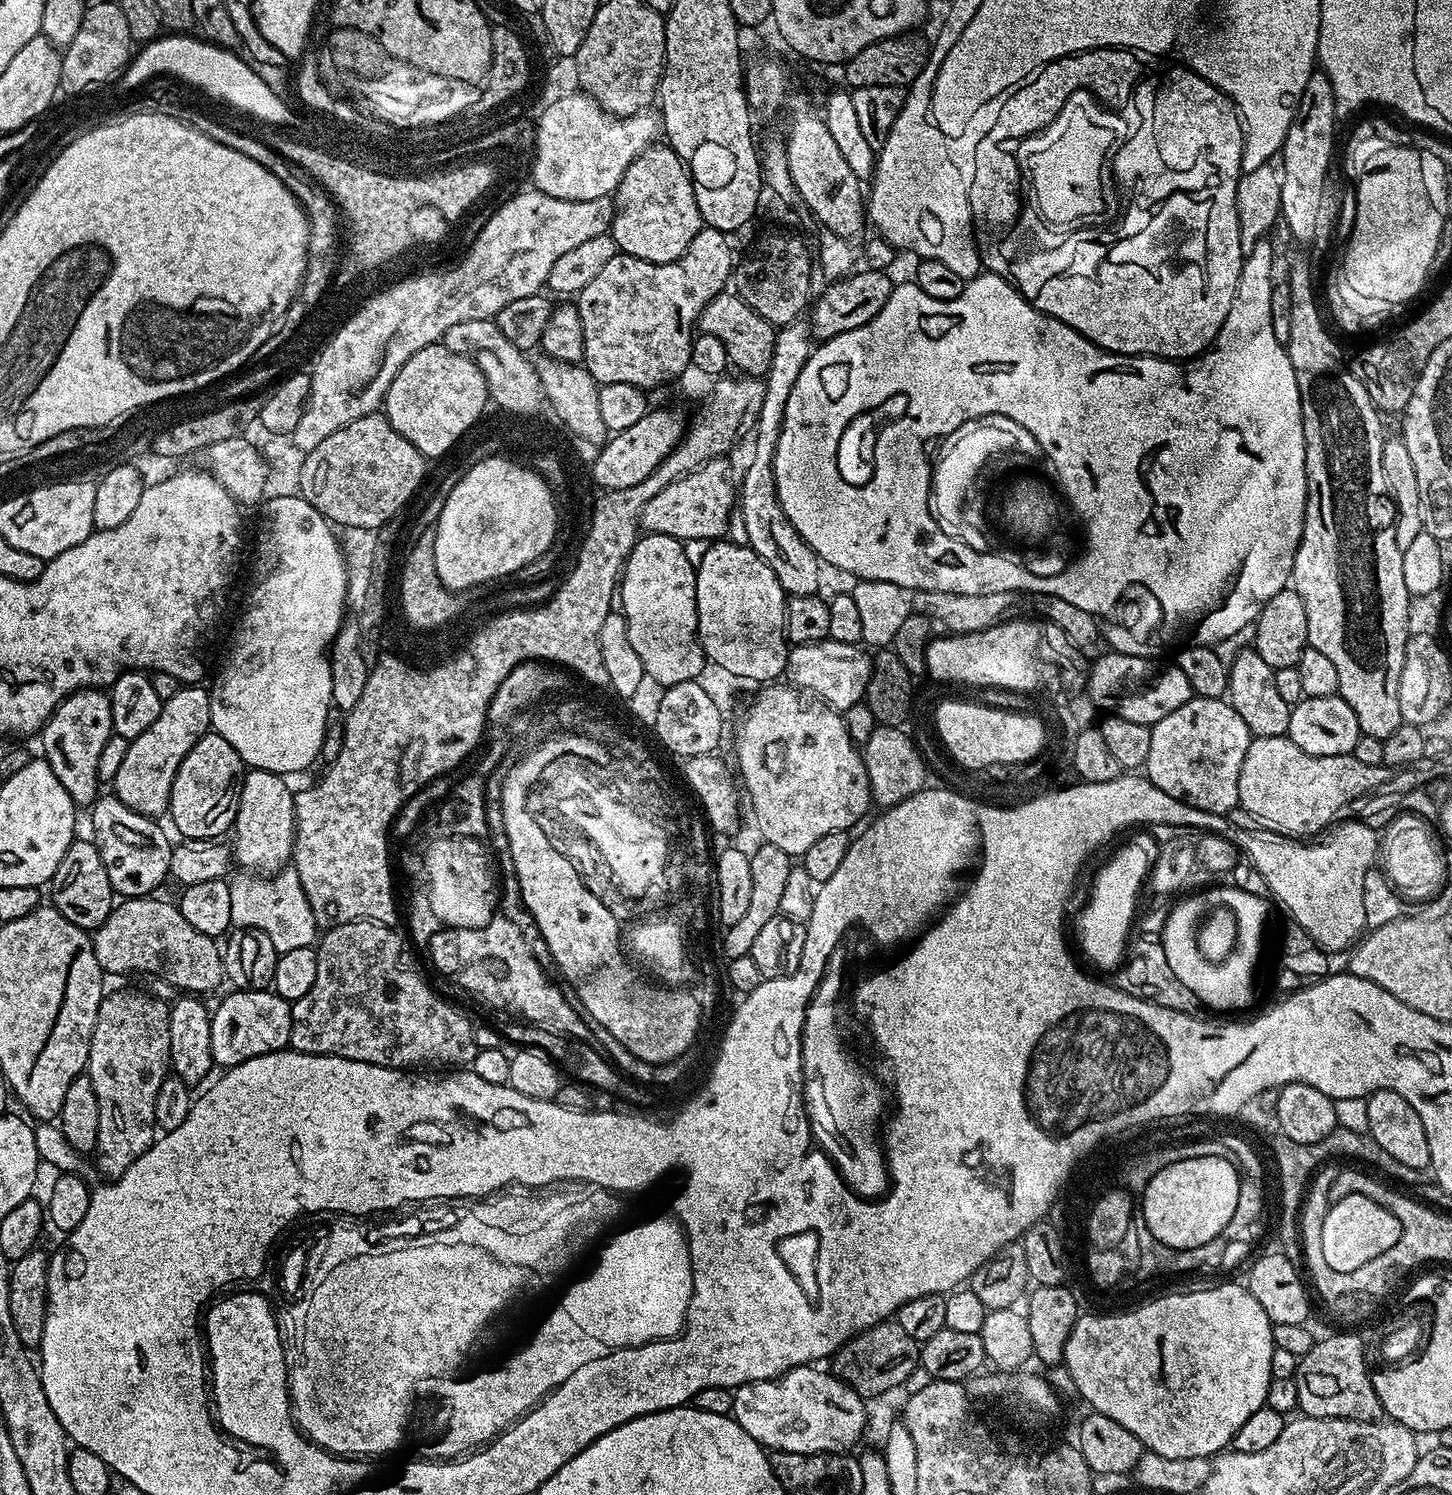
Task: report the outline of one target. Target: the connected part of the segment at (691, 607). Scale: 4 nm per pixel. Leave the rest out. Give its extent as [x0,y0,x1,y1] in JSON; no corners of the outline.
[618,534,706,689]

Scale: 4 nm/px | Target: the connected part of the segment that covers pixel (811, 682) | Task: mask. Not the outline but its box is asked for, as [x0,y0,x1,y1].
[786,640,872,714]

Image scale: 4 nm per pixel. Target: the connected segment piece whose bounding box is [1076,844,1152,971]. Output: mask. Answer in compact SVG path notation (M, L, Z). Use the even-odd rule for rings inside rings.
M1126 844L1096 876L1090 898L1076 922L1076 938L1083 954L1102 970L1117 969L1127 955L1136 902L1149 877L1151 863L1151 855L1142 845Z

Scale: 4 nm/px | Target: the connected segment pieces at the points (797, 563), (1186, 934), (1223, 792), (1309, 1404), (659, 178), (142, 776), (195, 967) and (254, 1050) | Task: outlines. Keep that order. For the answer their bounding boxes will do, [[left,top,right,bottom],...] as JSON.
[[738,318,822,596],[1168,886,1268,1008],[1146,695,1254,816],[1295,1330,1384,1421],[610,142,705,264],[114,686,212,818],[92,896,225,994],[210,991,292,1070]]

